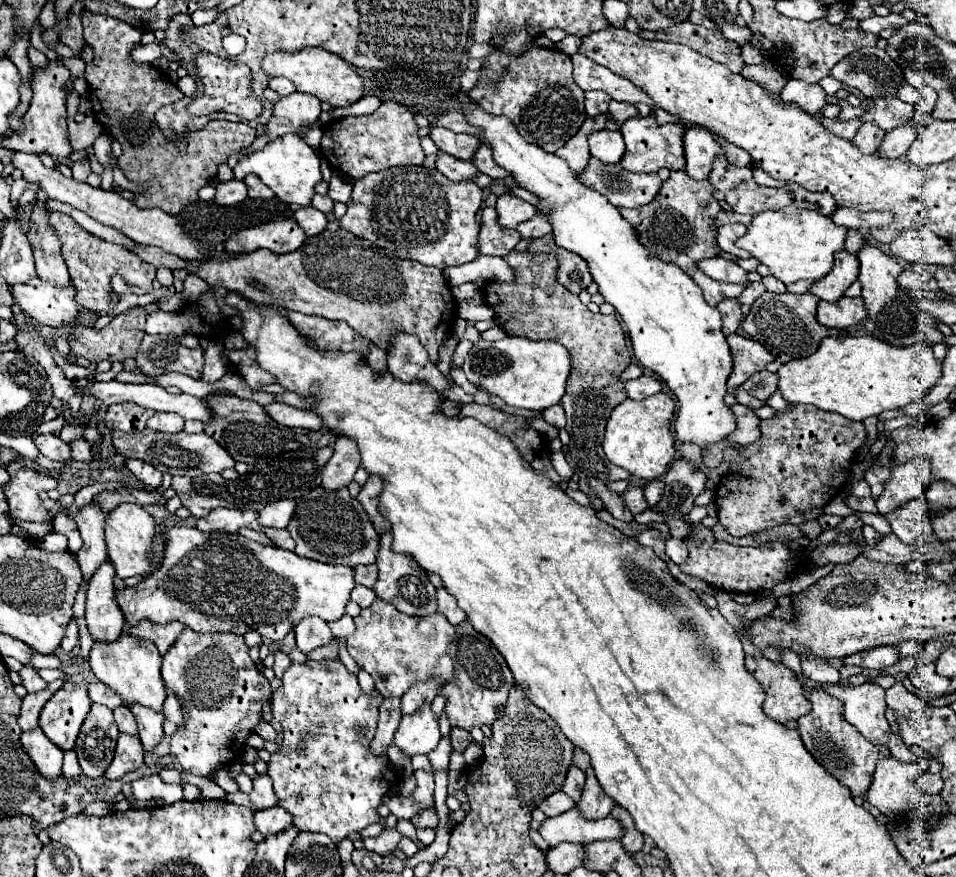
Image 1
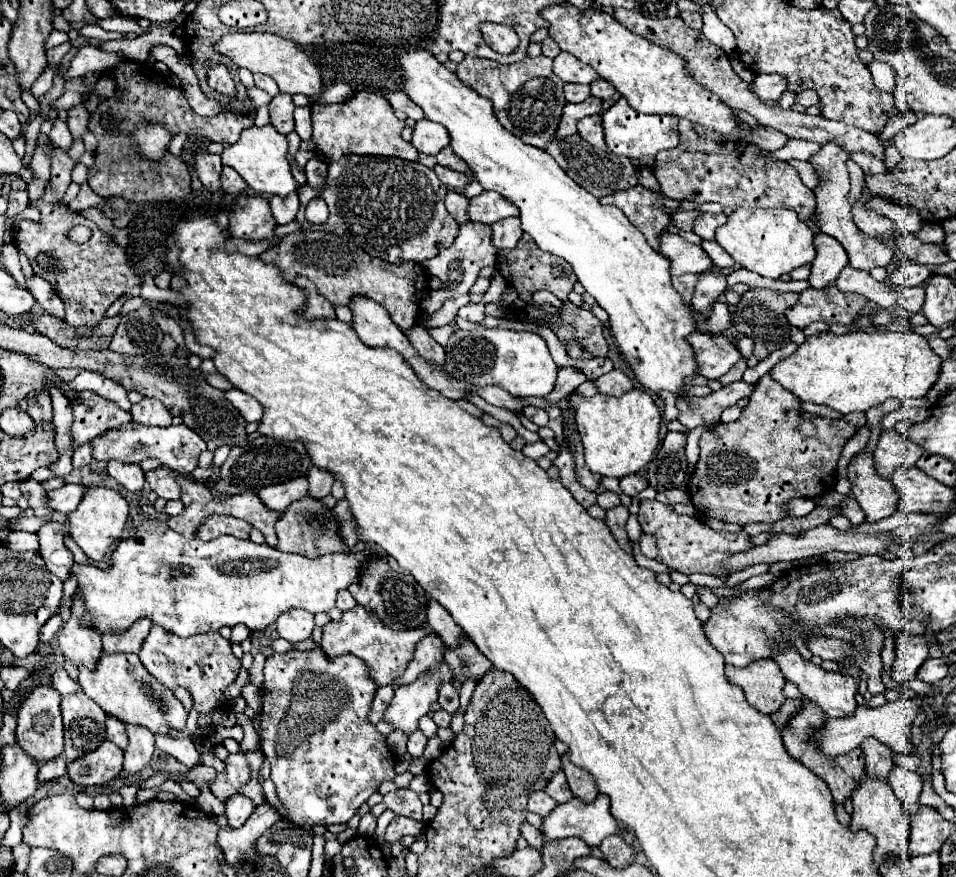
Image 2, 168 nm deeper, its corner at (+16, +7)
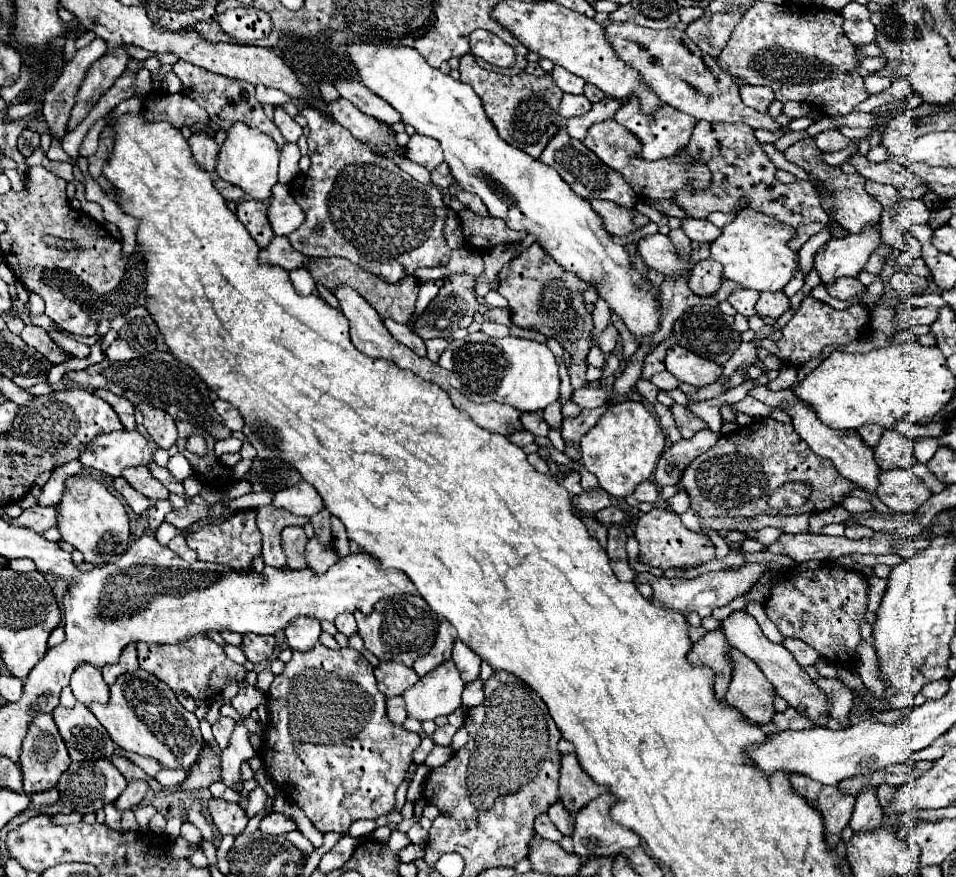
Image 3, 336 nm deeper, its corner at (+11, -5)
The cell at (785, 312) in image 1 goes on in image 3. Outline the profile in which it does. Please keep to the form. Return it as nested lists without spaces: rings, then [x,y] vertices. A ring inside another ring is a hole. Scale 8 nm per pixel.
[[[783,290],[781,292],[761,292],[755,304],[755,310],[759,316],[779,318],[783,312],[789,310],[789,298]]]

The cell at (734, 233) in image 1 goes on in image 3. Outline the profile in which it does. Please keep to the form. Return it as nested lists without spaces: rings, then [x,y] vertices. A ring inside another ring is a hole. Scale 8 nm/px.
[[[697,218],[681,220],[681,230],[695,242],[713,242],[721,234],[721,230],[709,220],[697,220]]]

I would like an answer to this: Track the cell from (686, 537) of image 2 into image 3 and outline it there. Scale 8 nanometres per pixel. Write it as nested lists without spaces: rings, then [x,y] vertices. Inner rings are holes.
[[[653,508],[647,514],[639,514],[633,536],[639,542],[639,560],[649,566],[657,566],[661,570],[691,568],[691,566],[699,566],[699,564],[715,558],[715,546],[713,546],[711,538],[685,528],[683,522],[679,520],[679,516],[671,510]]]

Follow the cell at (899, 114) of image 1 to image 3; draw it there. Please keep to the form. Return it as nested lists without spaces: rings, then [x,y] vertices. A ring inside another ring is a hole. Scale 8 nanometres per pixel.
[[[755,2],[755,4],[743,14],[741,22],[739,22],[739,24],[735,26],[735,30],[731,32],[731,38],[729,38],[727,46],[721,50],[721,54],[719,54],[715,60],[717,60],[719,68],[721,68],[723,72],[727,72],[729,76],[733,76],[733,78],[741,78],[741,80],[745,80],[747,84],[755,84],[755,86],[769,86],[779,102],[787,102],[787,100],[809,102],[811,106],[815,106],[817,110],[821,110],[821,112],[827,114],[827,116],[843,116],[843,114],[853,112],[853,106],[859,104],[859,102],[863,102],[863,100],[867,98],[867,90],[865,90],[865,86],[863,86],[863,76],[861,76],[861,74],[857,72],[857,68],[855,68],[855,46],[853,46],[851,40],[845,36],[841,24],[843,24],[843,18],[841,18],[839,12],[821,10],[821,8],[817,8],[817,6],[807,6],[807,4],[799,4],[799,6],[797,6],[797,4],[781,4],[781,6],[775,6],[775,4]]]

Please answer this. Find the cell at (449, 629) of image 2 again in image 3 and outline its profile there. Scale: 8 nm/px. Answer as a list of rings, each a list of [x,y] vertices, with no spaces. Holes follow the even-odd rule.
[[[461,640],[455,642],[455,648],[453,648],[453,660],[455,660],[455,666],[457,666],[459,672],[461,672],[461,678],[463,678],[467,684],[479,678],[481,658],[479,658],[469,646],[465,646]]]

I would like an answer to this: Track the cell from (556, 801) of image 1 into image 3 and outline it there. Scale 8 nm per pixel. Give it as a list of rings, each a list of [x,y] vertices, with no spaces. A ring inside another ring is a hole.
[[[547,814],[537,816],[537,820],[535,820],[535,832],[537,832],[541,838],[553,840],[553,842],[559,842],[559,840],[563,838],[563,834],[551,824],[551,820],[549,820]]]

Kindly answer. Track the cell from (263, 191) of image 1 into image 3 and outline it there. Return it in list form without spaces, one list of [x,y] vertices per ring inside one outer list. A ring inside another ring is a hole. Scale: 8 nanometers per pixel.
[[[217,180],[215,182],[215,188],[217,188],[217,192],[229,202],[229,200],[233,200],[233,202],[243,202],[245,200],[245,192],[241,190],[241,188],[237,188],[237,186],[233,186],[233,184],[227,184],[225,180]]]

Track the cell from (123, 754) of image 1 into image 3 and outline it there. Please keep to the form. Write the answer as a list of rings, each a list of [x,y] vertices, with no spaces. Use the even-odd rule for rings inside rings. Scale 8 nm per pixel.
[[[95,760],[91,764],[71,764],[63,774],[57,784],[57,790],[61,794],[61,802],[69,806],[73,812],[85,816],[91,812],[97,812],[105,804],[111,804],[121,796],[121,792],[127,788],[127,780],[121,776],[121,772],[111,764],[111,760]]]

